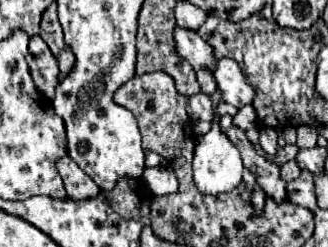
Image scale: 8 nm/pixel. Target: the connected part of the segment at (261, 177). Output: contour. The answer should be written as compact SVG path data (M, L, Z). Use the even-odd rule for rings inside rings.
M231 126L227 130L227 136L239 148L243 164L249 166L249 170L255 174L257 184L265 190L265 194L275 198L275 202L283 202L285 200L285 180L281 178L279 164L267 160L265 156L255 154L251 142L247 140L247 136L245 136L245 132L241 128Z

